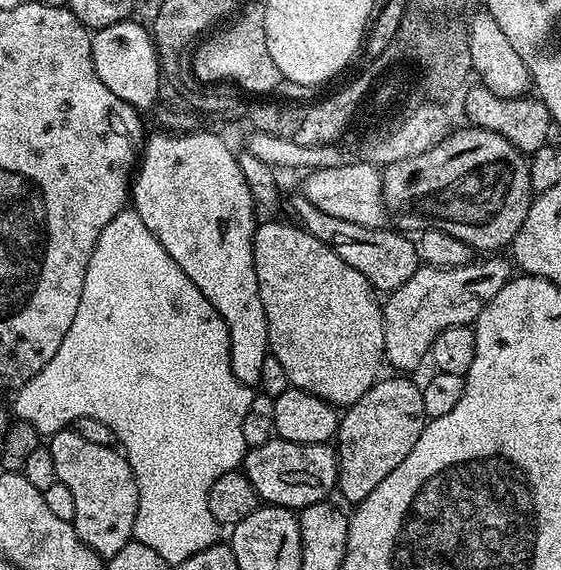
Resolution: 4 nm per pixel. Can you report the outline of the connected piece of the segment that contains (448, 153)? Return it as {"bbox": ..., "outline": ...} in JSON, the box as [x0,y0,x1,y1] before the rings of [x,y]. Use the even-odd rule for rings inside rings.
{"bbox":[382,126,535,252],"outline":[[[479,126],[465,129],[455,129],[445,140],[428,148],[428,152],[420,152],[420,156],[385,167],[382,170],[382,201],[386,203],[389,217],[399,231],[438,230],[462,240],[474,252],[498,252],[501,246],[509,247],[513,243],[535,197],[530,183],[530,163],[527,155],[517,150],[504,136]]]}

